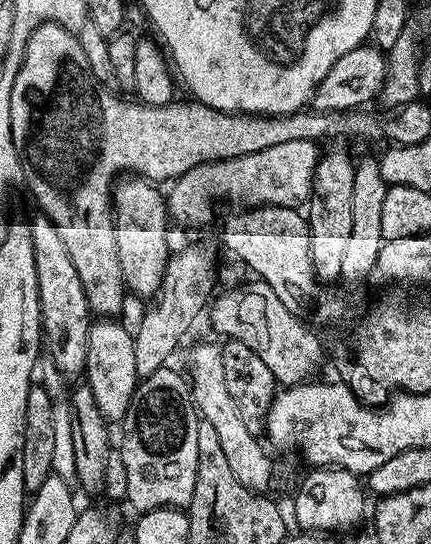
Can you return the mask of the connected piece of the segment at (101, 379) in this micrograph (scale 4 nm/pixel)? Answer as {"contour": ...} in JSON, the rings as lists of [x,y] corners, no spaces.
{"contour":[[[101,316],[90,325],[87,336],[87,360],[85,361],[84,381],[95,396],[95,404],[99,404],[99,412],[105,417],[106,423],[120,423],[139,385],[137,369],[135,368],[134,331],[123,323],[109,316]]]}

